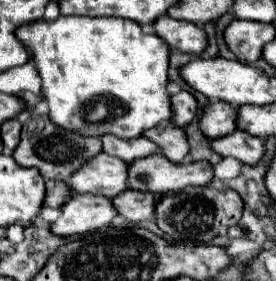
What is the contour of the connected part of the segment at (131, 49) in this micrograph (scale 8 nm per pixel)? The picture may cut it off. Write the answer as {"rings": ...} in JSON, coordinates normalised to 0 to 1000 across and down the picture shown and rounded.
{"rings":[[[217,57],[196,78],[145,71],[72,93],[58,128],[116,185],[152,270],[152,335],[181,370],[181,427],[203,448],[275,463],[297,484],[377,484],[399,470],[428,491],[471,498],[630,413],[616,335],[601,320],[616,171],[558,114],[522,107],[486,71]]]}

